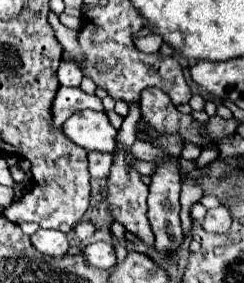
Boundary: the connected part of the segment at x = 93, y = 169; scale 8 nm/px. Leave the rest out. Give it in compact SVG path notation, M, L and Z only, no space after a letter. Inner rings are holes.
M88 153L88 171L92 179L108 177L110 155L108 153Z

